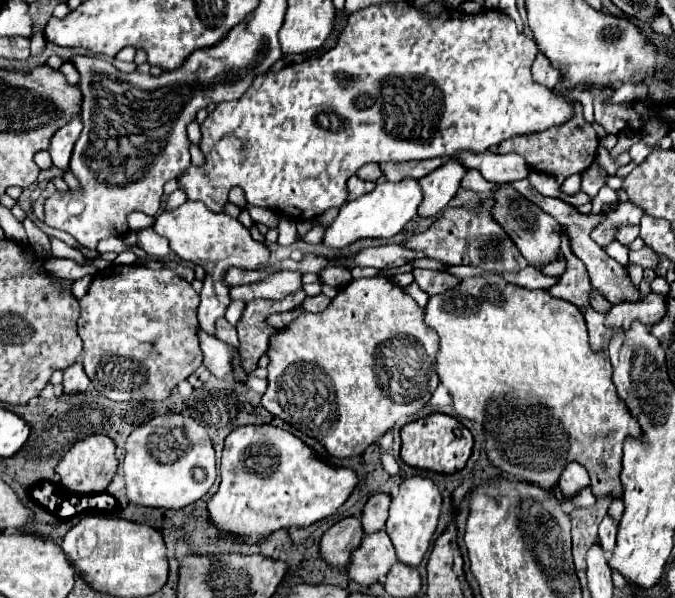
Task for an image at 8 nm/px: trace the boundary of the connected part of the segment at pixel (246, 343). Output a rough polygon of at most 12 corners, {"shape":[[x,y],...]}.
{"shape":[[306,292],[246,304],[236,324],[242,366],[258,368],[276,332],[266,318],[298,308]]}

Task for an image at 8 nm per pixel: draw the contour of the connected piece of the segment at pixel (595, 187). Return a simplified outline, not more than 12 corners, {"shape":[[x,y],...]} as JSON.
{"shape":[[594,162],[582,174],[582,192],[590,198],[608,182],[606,170]]}

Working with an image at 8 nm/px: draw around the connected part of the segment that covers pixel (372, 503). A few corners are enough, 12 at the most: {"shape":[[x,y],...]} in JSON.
{"shape":[[374,494],[362,510],[364,534],[384,528],[390,496]]}

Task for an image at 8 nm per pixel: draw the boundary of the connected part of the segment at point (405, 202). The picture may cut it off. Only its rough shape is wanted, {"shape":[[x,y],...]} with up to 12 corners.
{"shape":[[416,180],[384,182],[340,208],[324,244],[392,238],[416,216]]}

